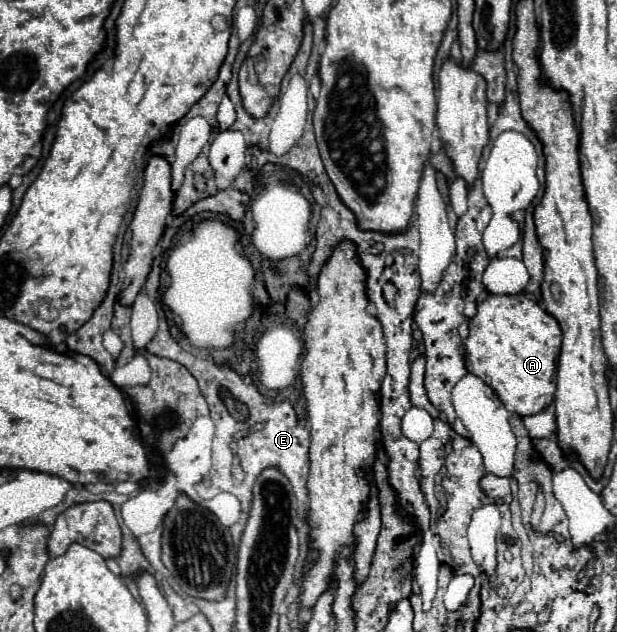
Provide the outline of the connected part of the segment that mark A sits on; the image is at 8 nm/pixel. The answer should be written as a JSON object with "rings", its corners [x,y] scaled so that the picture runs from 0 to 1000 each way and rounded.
{"rings":[[[793,467],[776,479],[773,498],[760,508],[760,533],[754,540],[757,587],[780,597],[815,634],[822,650],[841,660],[867,657],[896,638],[900,581],[909,552],[909,517],[900,502],[880,492],[864,473],[844,467]]]}

